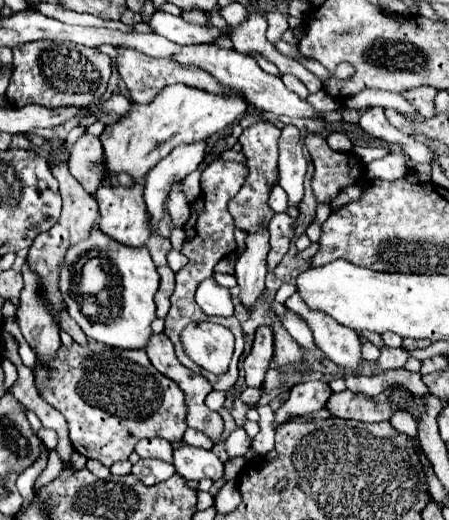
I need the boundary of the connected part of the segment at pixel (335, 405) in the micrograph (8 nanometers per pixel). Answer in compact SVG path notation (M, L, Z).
M349 389L341 393L333 393L327 401L327 409L335 417L357 419L357 421L367 421L367 423L387 421L395 413L385 393L379 393L377 397L367 399L367 397L361 397L359 393L351 393Z

